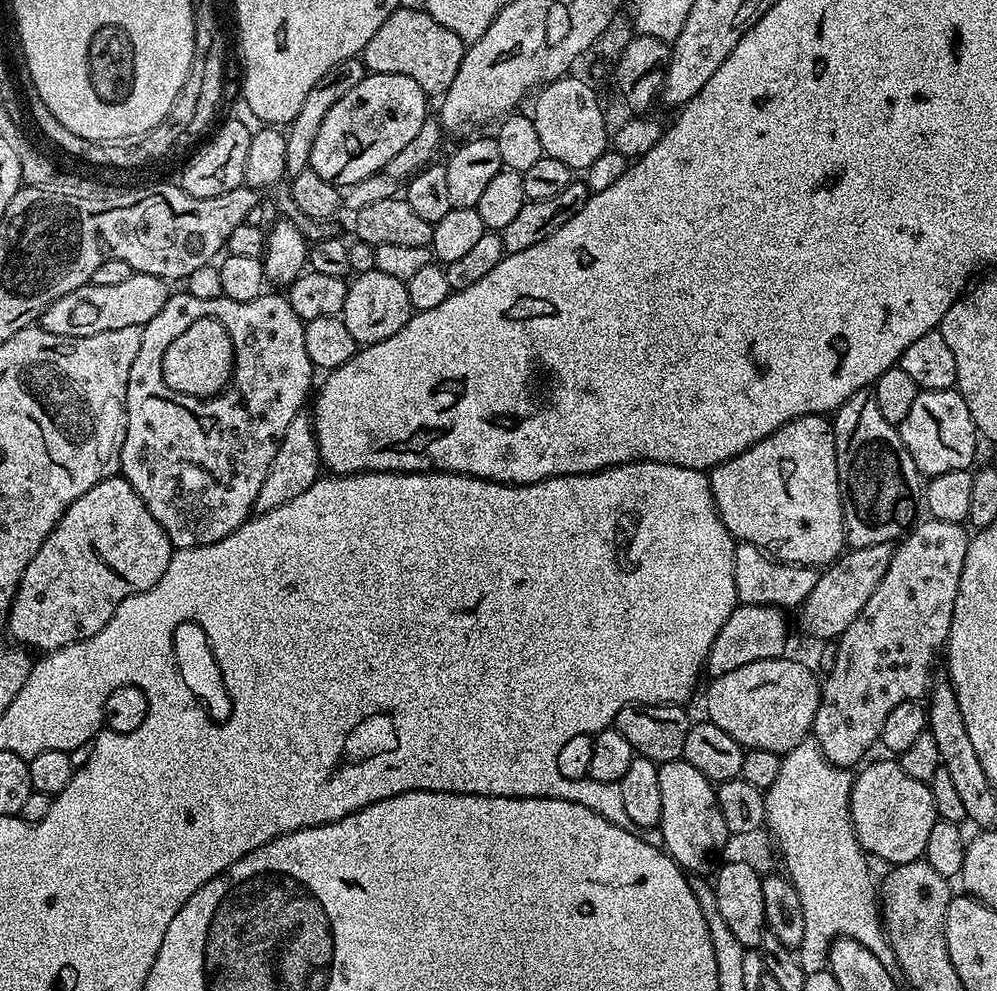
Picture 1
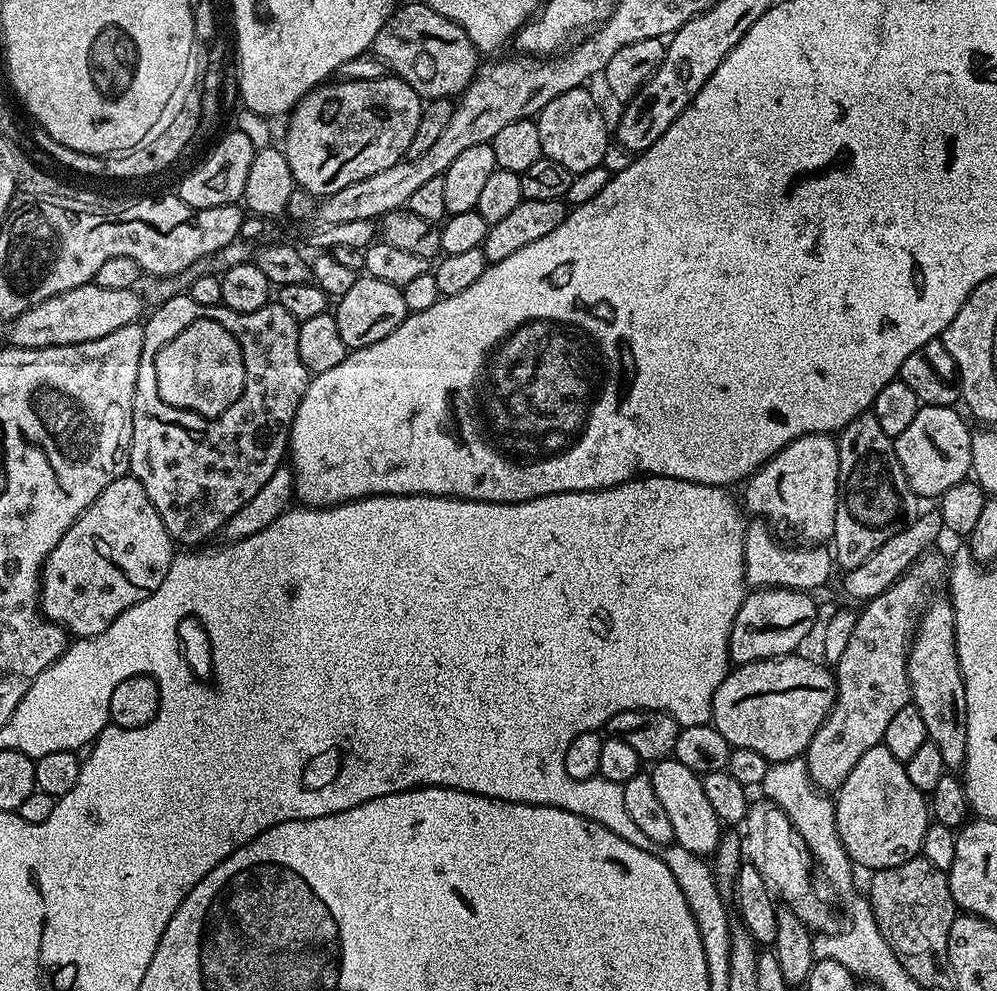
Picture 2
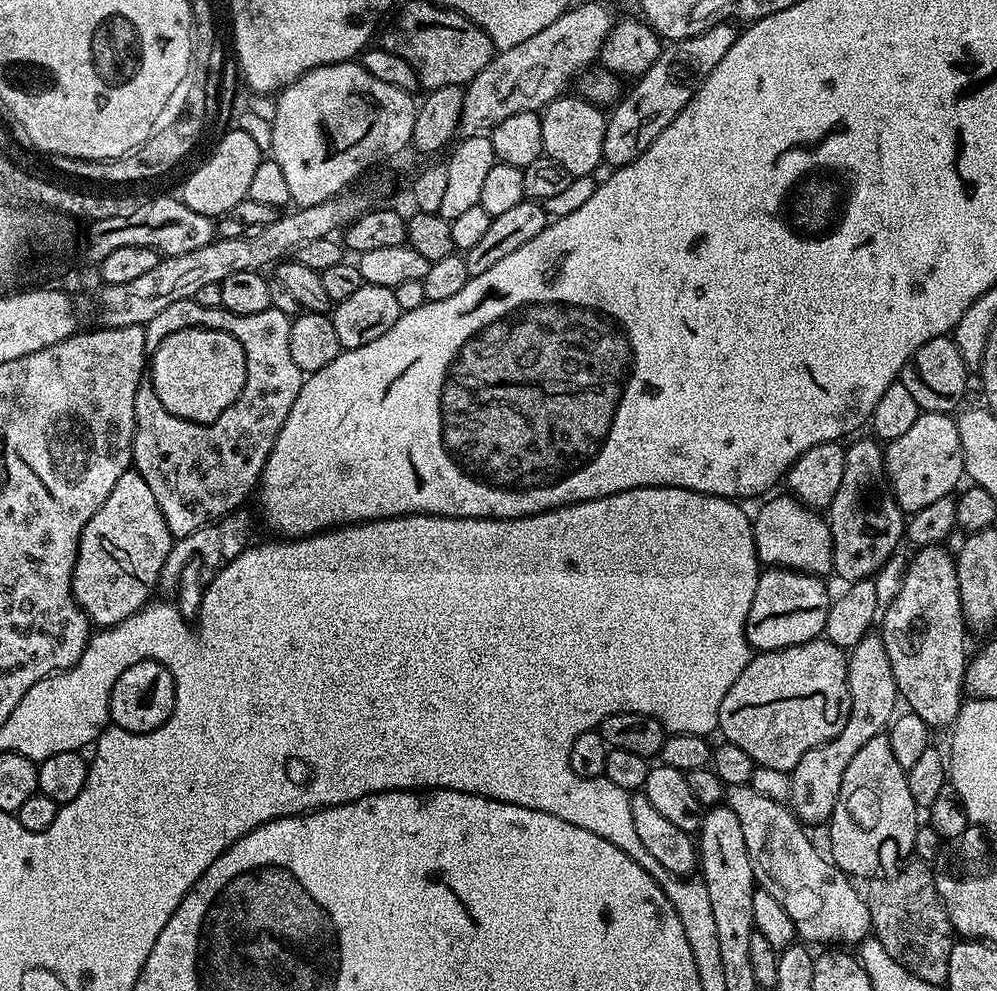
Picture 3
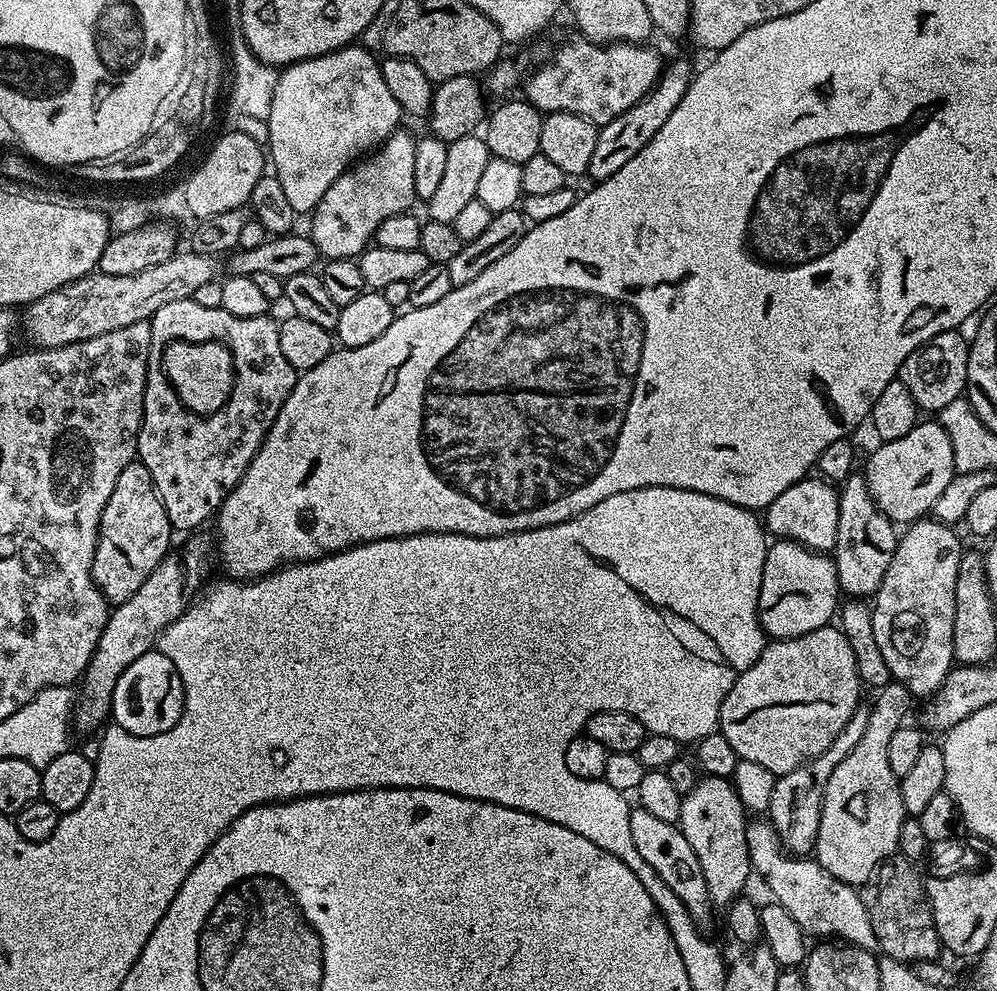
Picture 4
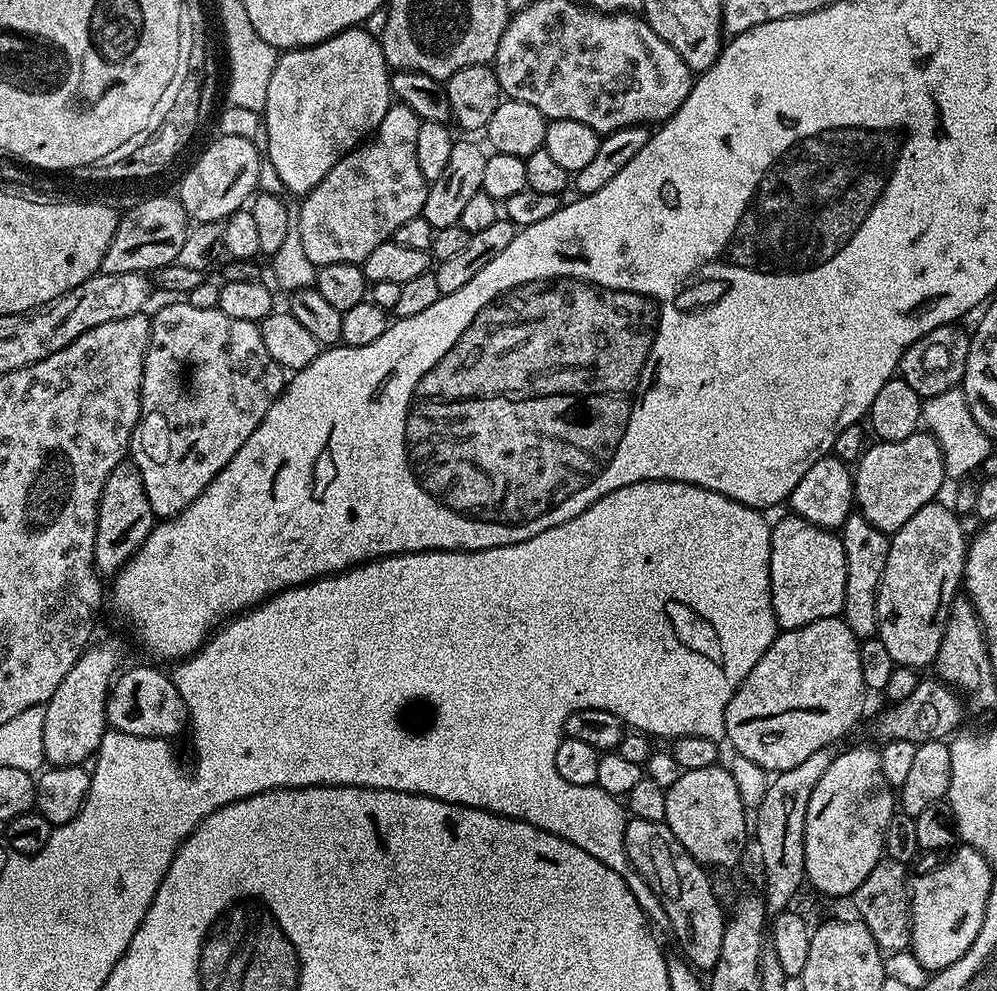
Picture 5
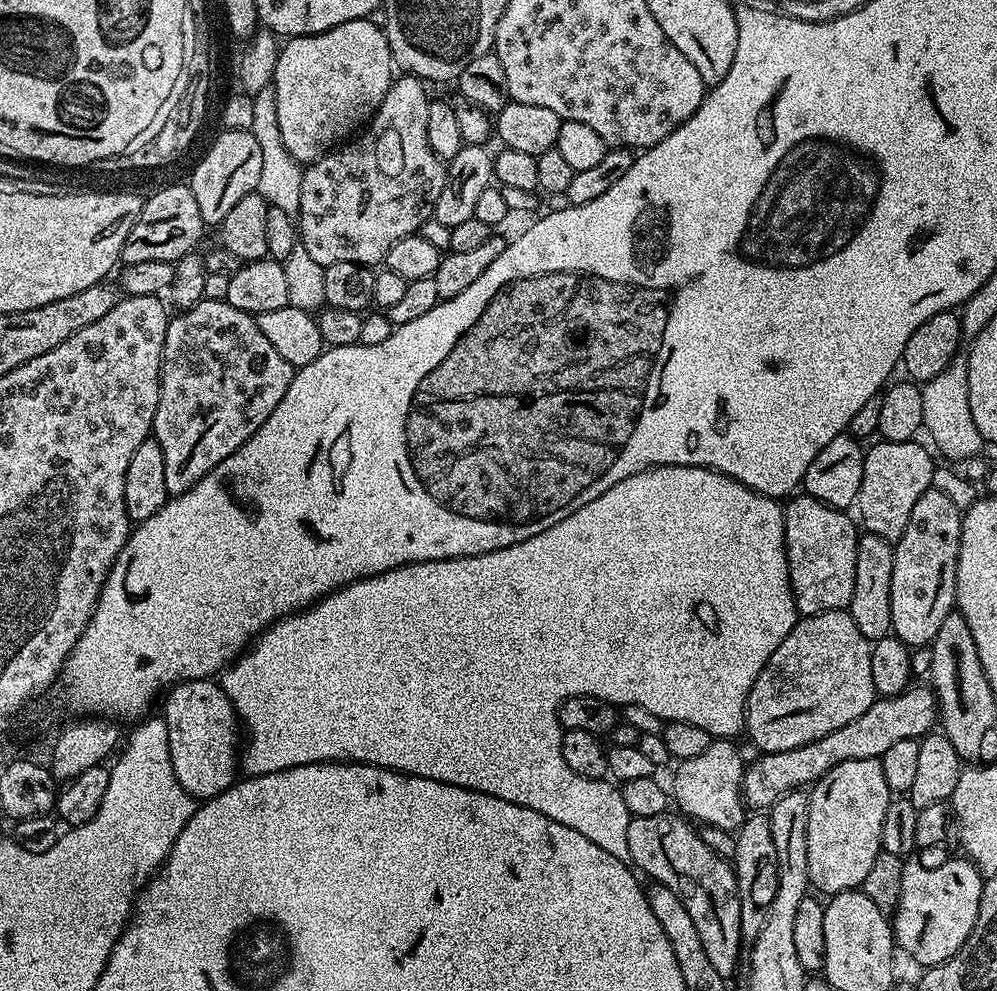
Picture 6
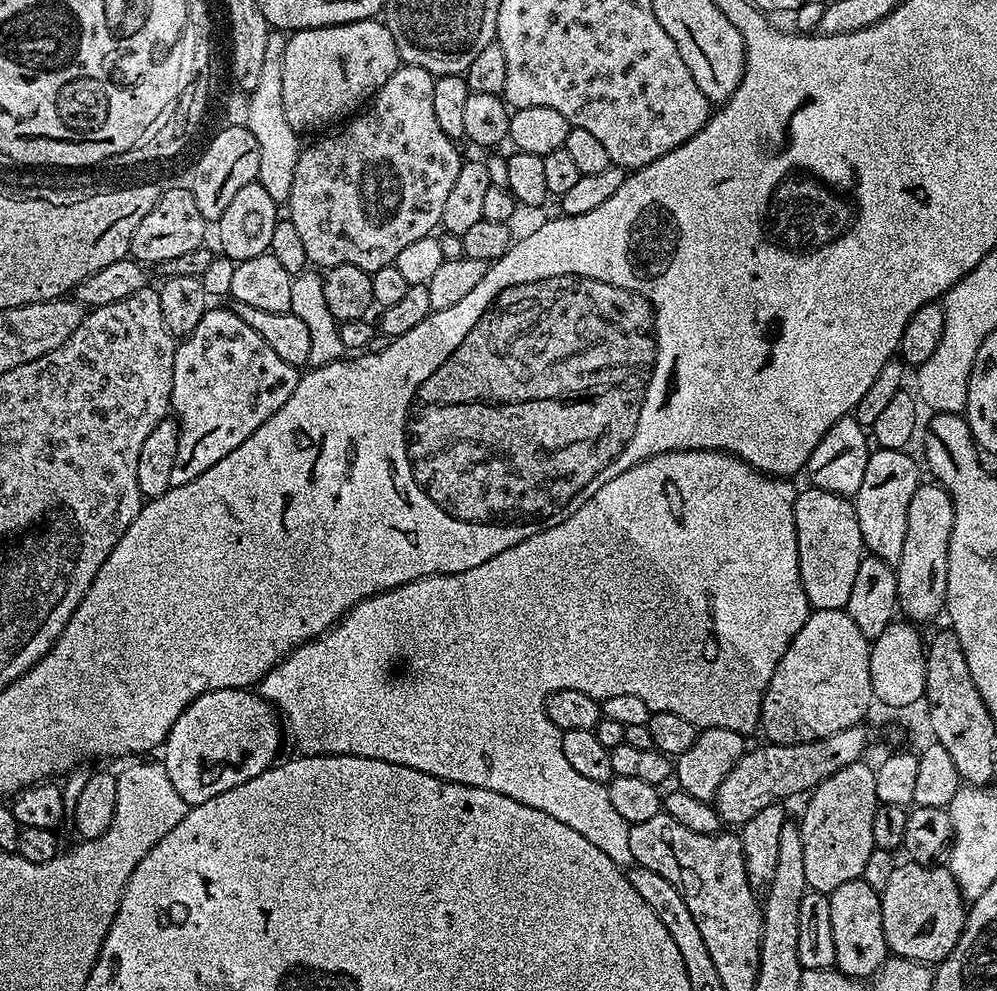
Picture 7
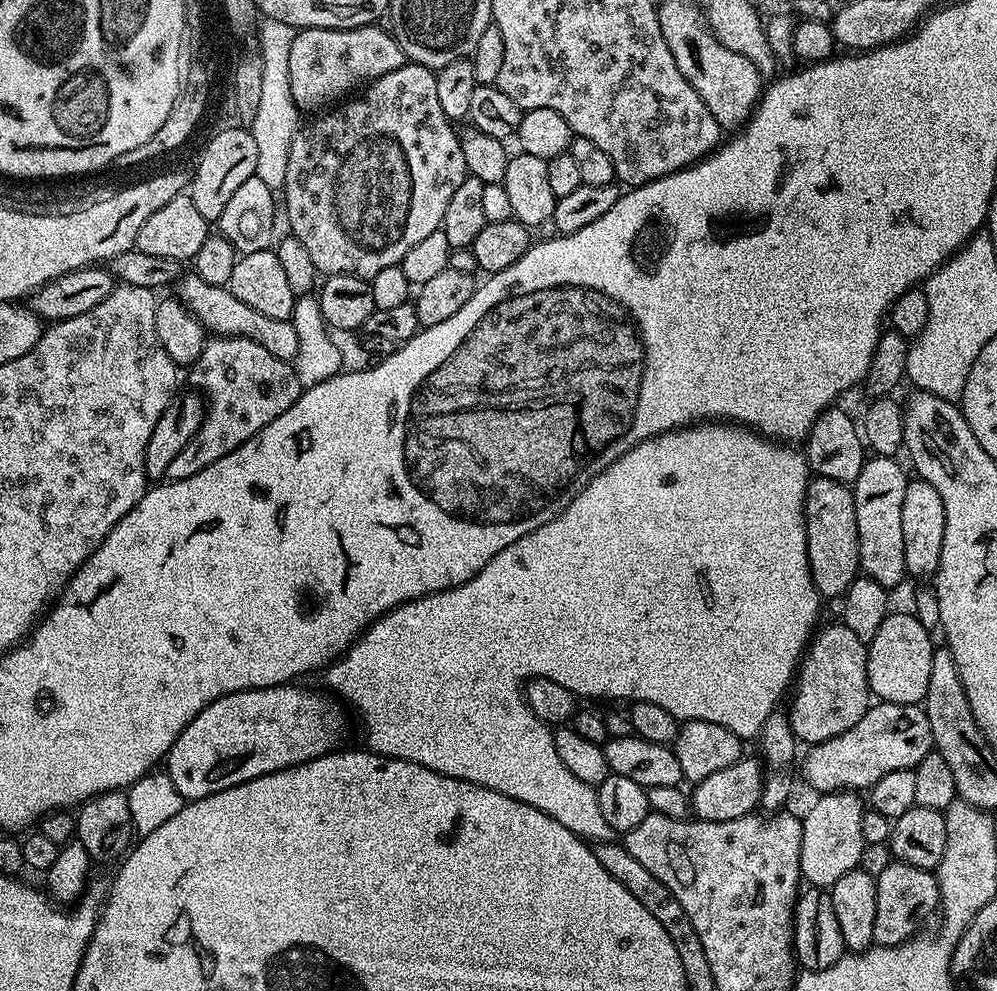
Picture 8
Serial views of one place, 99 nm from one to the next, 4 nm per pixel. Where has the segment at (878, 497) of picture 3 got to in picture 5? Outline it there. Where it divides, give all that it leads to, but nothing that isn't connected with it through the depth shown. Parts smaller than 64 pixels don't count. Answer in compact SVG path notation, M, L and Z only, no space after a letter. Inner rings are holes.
M853 514L844 523L842 539L846 550L846 598L842 619L850 626L850 630L854 630L856 637L872 638L879 629L878 592L882 574L886 570L889 537L866 517Z

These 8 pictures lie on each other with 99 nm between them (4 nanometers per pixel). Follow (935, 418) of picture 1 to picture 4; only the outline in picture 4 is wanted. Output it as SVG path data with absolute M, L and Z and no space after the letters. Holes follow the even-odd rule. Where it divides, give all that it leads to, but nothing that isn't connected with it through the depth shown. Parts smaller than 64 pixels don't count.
M935 419L917 422L910 434L902 438L883 441L872 452L868 465L862 469L868 493L872 500L897 526L907 526L916 520L927 517L934 502L942 495L942 490L950 486L957 470L954 466L954 446L950 446L950 434Z

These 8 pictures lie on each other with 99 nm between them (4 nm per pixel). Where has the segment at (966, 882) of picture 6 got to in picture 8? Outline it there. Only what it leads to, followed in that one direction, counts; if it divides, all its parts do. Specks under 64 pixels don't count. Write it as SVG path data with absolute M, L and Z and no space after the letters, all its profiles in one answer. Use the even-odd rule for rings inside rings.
M893 862L876 876L878 906L874 913L874 941L877 945L895 946L921 931L924 920L928 920L940 907L940 885L927 868L915 868L909 864Z

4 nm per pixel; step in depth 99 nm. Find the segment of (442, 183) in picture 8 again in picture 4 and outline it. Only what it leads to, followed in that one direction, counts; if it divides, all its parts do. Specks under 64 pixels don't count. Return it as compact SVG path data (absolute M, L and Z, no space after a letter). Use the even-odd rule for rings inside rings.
M404 131L393 132L389 140L357 160L341 176L334 178L334 186L322 194L318 206L312 209L310 237L325 261L359 257L375 241L378 226L382 226L386 218L394 218L394 214L409 211L413 207L411 204L417 203L414 190L417 137Z

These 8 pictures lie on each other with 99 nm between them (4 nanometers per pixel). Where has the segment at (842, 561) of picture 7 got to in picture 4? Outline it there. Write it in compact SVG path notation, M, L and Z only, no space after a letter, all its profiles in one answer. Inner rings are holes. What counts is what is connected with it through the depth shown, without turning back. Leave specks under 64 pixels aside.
M773 539L768 545L766 566L762 566L762 590L760 591L760 625L764 628L765 637L772 640L789 640L810 630L827 628L833 623L841 603L842 593L838 582L838 570L835 559L823 552L802 546L793 540Z

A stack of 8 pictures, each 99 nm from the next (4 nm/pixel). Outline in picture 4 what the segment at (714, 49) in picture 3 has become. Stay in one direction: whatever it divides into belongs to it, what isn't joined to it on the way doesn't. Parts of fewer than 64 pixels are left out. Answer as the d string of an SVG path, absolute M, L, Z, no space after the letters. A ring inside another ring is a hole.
M672 60L669 64L667 61L663 65L660 79L648 91L647 96L630 106L626 114L618 114L618 118L599 129L598 142L594 146L594 155L590 158L587 175L593 176L593 181L599 182L610 178L610 174L618 174L618 170L622 170L622 166L626 166L626 162L630 162L630 158L634 158L634 154L638 154L638 150L642 150L642 146L646 146L646 142L650 142L650 138L654 138L654 134L662 130L662 122L666 122L670 114L674 114L674 106L682 102L686 90L692 85L693 75L694 67L692 68L690 61Z

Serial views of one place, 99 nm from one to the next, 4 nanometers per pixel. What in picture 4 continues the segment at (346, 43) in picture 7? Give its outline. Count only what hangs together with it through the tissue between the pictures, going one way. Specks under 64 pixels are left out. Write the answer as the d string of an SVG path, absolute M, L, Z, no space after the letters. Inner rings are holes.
M360 46L339 48L297 64L287 65L277 75L270 114L267 120L269 138L266 145L276 180L282 184L287 201L296 214L311 213L322 194L334 186L334 178L342 175L357 160L389 140L401 127L402 111L390 87L382 78L381 61Z

